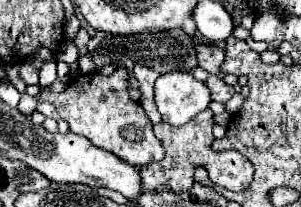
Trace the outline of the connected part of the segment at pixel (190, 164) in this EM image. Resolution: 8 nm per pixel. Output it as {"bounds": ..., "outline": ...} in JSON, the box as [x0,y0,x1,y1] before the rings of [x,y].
{"bounds":[141,109,215,191],"outline":[[[211,109],[201,111],[197,117],[193,117],[187,125],[181,127],[173,127],[167,123],[159,123],[153,127],[155,137],[161,141],[163,149],[165,149],[165,159],[163,163],[149,163],[145,167],[141,167],[141,179],[143,179],[143,191],[149,189],[159,189],[161,183],[169,185],[169,189],[173,191],[187,191],[193,185],[194,169],[205,165],[205,161],[209,159],[209,149],[213,143],[213,135],[211,129],[215,124],[214,114]]]}

